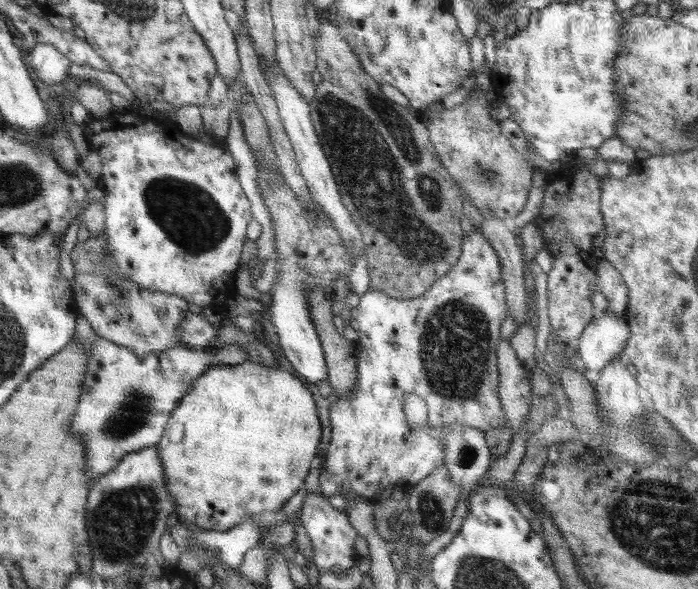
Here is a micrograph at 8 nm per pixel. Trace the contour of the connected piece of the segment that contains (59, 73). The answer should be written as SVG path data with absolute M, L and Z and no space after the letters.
M36 44L30 51L29 63L40 82L52 85L66 78L70 60L52 44Z

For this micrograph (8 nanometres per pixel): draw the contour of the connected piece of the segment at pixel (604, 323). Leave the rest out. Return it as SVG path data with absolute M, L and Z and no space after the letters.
M597 314L575 342L579 359L590 375L599 374L604 366L621 354L629 336L630 329L624 315Z

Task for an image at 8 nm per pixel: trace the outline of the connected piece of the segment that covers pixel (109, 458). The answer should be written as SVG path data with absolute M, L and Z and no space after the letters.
M82 313L76 319L74 339L82 348L86 346L90 355L79 410L72 419L69 432L70 436L76 434L84 444L91 486L116 468L127 454L160 442L172 410L202 372L218 364L240 364L248 356L238 344L228 344L218 349L215 355L206 348L192 349L178 344L139 357L132 349L97 334Z

